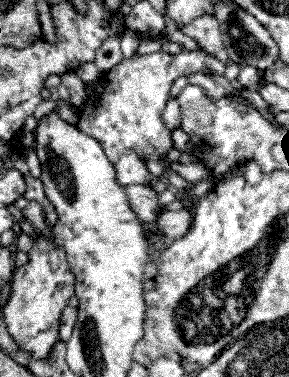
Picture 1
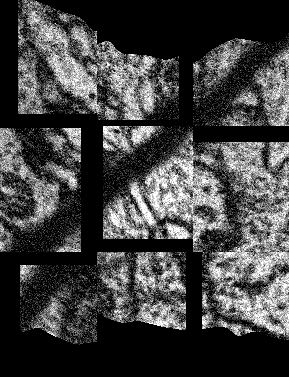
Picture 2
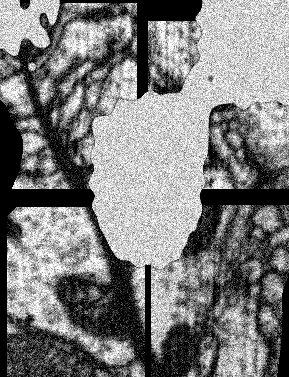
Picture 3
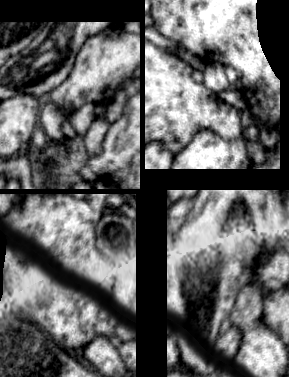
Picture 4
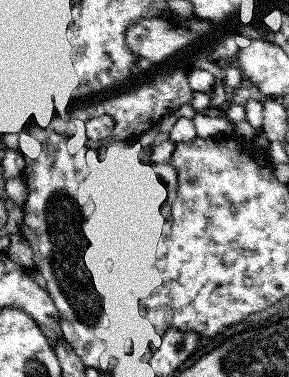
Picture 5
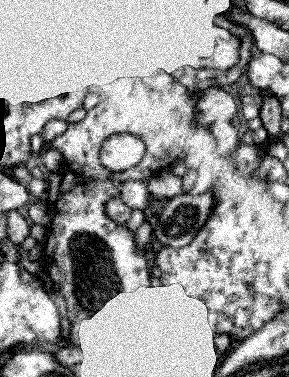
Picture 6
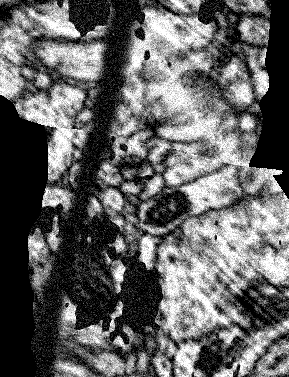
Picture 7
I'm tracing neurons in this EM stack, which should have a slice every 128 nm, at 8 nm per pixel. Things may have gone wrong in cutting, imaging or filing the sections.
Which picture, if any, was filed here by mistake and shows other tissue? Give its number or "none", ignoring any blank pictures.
2

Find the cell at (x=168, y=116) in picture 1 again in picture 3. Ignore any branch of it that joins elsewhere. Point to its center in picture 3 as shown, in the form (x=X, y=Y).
(x=79, y=128)

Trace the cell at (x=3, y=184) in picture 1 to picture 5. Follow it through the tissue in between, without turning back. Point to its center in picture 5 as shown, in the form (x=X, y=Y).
(x=13, y=162)

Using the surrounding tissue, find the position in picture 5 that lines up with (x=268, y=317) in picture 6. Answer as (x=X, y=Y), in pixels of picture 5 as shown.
(x=254, y=296)

